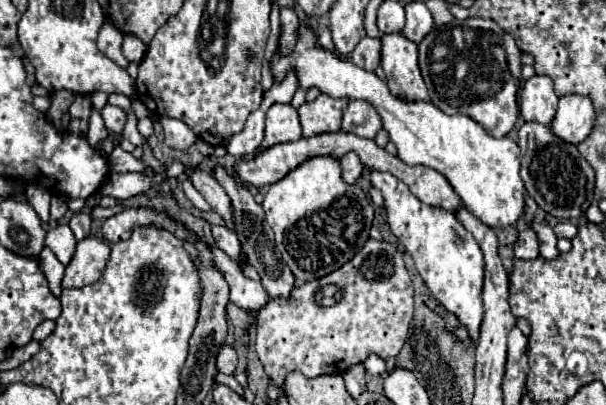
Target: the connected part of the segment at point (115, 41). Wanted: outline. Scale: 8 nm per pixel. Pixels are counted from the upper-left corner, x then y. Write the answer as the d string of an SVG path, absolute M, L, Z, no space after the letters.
M106 21L98 33L98 49L110 57L118 67L128 67L128 59L122 55L122 39L124 35L110 23Z

